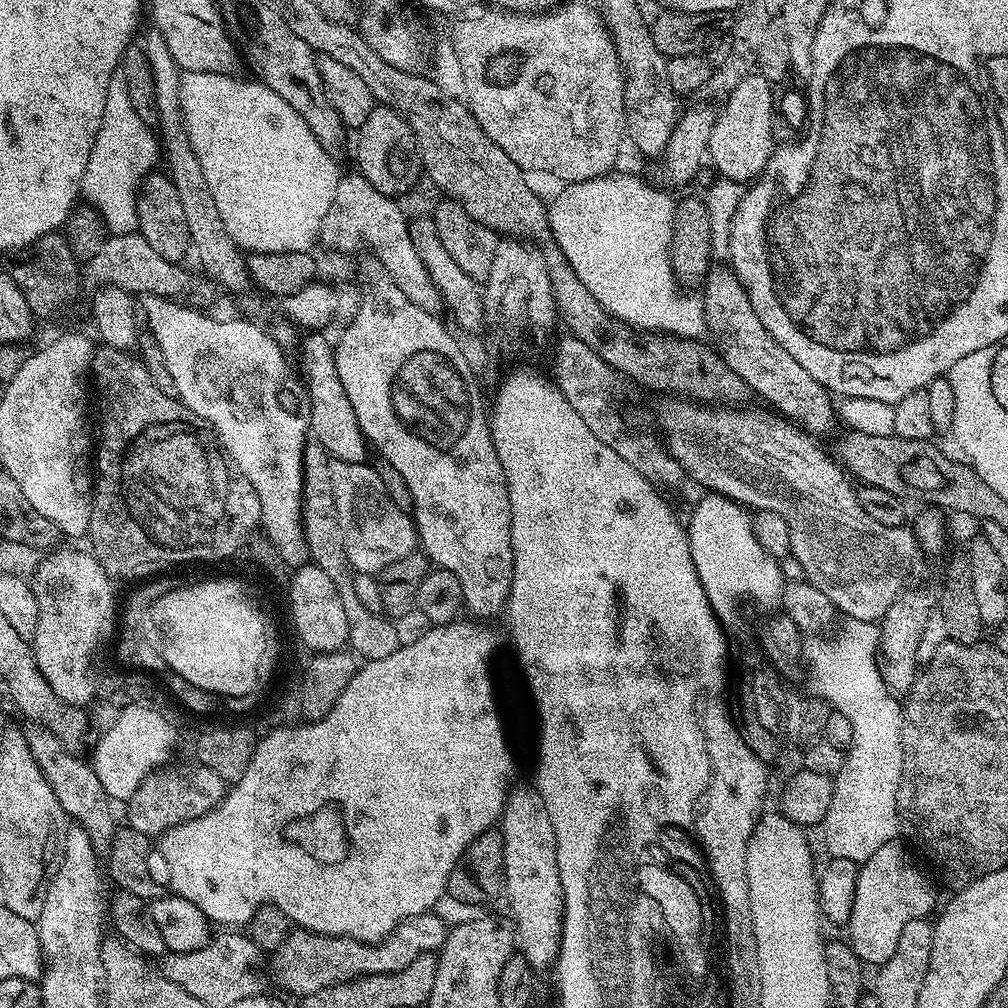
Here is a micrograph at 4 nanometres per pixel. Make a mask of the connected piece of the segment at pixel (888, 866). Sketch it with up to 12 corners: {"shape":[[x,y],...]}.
{"shape":[[900,842],[859,865],[846,939],[865,966],[937,907]]}

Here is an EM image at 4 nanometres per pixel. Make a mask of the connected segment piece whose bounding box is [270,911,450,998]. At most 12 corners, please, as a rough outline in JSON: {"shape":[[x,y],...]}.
{"shape":[[435,911],[385,940],[289,931],[272,976],[296,998],[439,953]]}

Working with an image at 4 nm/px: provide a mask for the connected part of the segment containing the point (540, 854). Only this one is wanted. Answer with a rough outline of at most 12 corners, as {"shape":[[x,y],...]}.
{"shape":[[535,787],[509,791],[498,830],[518,948],[560,952],[554,826]]}

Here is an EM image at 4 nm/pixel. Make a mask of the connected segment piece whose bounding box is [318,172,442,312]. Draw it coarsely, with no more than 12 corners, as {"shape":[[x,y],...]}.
{"shape":[[341,175],[319,243],[348,256],[363,241],[410,302],[439,289],[395,197]]}

